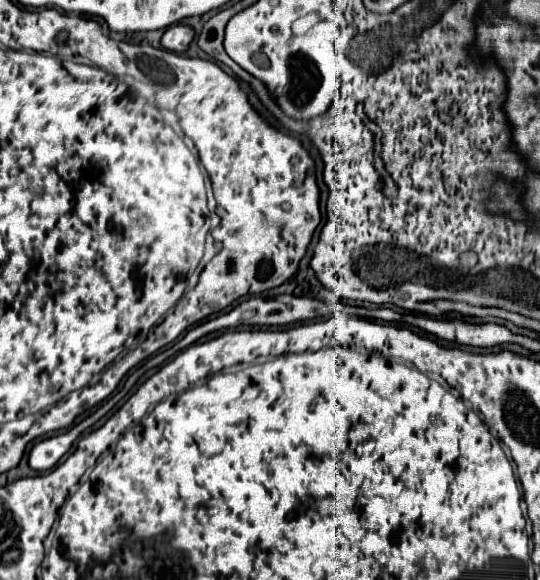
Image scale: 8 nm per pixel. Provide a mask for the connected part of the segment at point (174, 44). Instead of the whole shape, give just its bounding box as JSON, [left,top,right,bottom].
[161,24,193,54]

